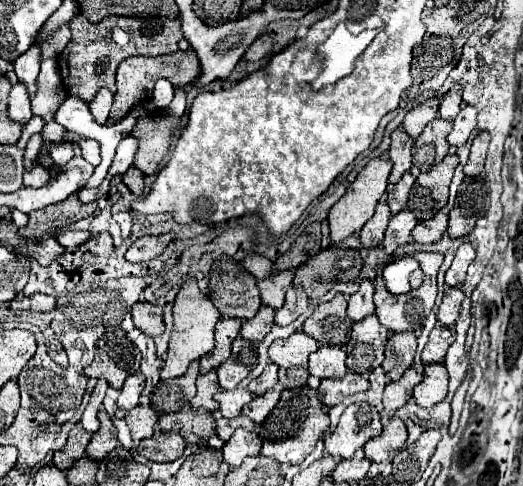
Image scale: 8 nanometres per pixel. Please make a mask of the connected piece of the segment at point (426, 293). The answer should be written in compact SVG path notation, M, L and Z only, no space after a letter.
M413 252L413 256L421 262L421 270L425 274L423 284L417 290L411 290L407 294L389 294L385 284L375 284L375 314L379 322L389 328L391 332L413 332L421 326L421 322L427 320L433 304L435 304L435 294L437 294L437 272L439 266L443 264L443 254L441 252Z

